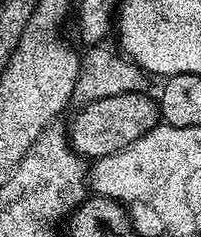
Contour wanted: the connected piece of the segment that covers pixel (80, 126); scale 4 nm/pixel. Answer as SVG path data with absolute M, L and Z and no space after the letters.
M141 90L125 91L112 97L103 99L92 99L85 104L83 111L74 115L74 120L68 123L68 138L70 146L79 155L87 160L93 161L103 159L128 145L132 141L138 141L144 137L144 133L151 131L153 127L159 126L160 116L157 102L150 99Z

